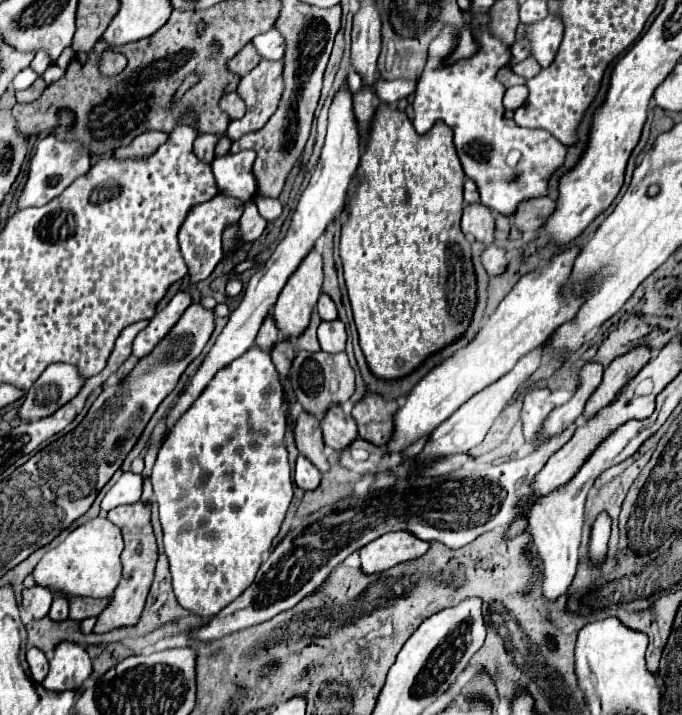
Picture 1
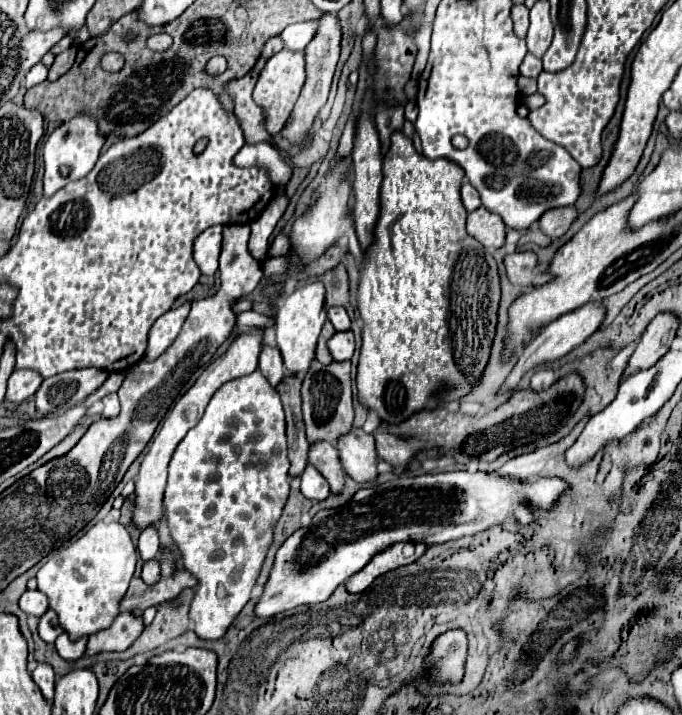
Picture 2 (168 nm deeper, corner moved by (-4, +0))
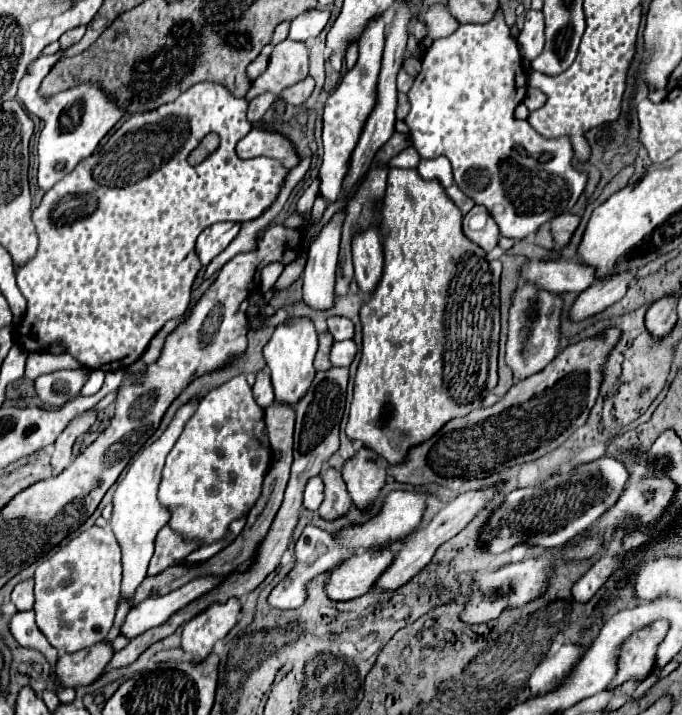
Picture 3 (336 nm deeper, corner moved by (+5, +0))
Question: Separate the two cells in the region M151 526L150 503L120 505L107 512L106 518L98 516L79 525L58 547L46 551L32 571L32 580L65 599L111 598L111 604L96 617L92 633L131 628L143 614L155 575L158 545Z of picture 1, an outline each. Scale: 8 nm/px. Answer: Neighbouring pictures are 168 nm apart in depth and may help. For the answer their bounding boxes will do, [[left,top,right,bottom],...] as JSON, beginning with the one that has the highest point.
[[92,500,158,634],[32,516,124,600]]

